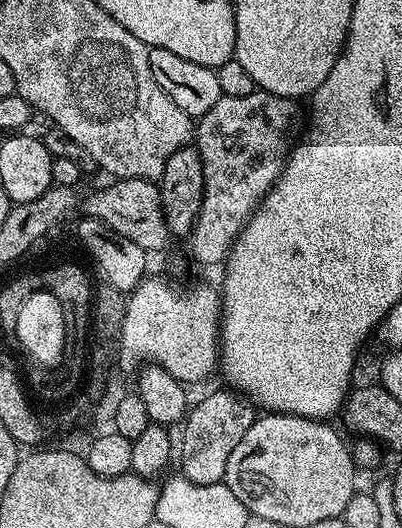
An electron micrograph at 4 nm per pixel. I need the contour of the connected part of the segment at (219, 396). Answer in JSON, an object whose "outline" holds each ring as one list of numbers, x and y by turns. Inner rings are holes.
{"outline":[[234,390,226,391,211,392,204,400,196,404,194,401,182,421,184,456,181,472,195,484,217,484,226,477,229,454,233,454,237,442,245,438,245,430,249,430,257,419,256,405,250,399]]}

